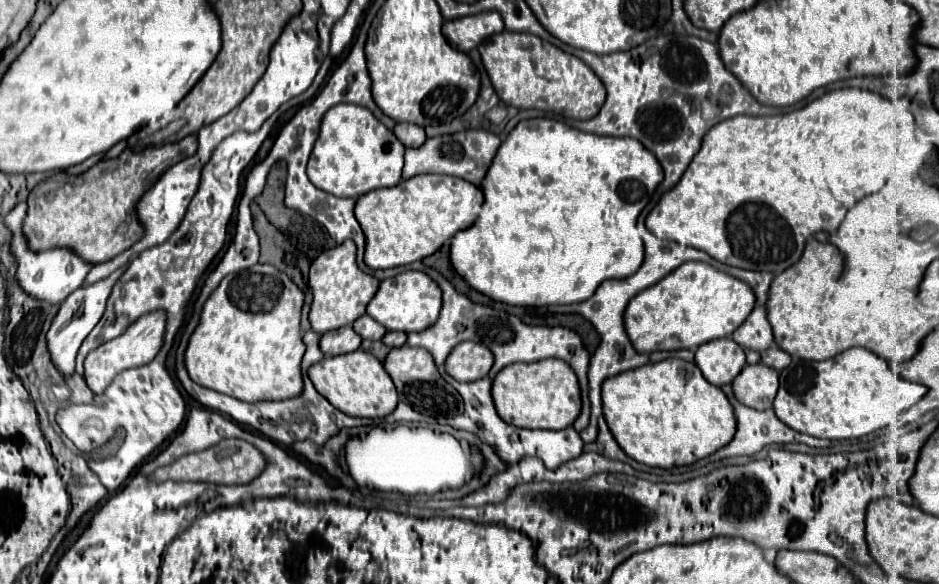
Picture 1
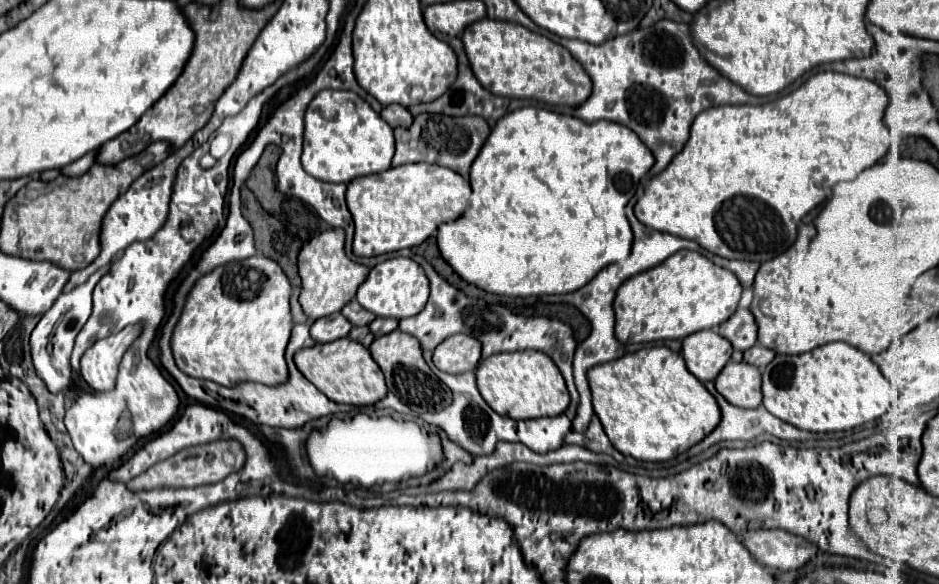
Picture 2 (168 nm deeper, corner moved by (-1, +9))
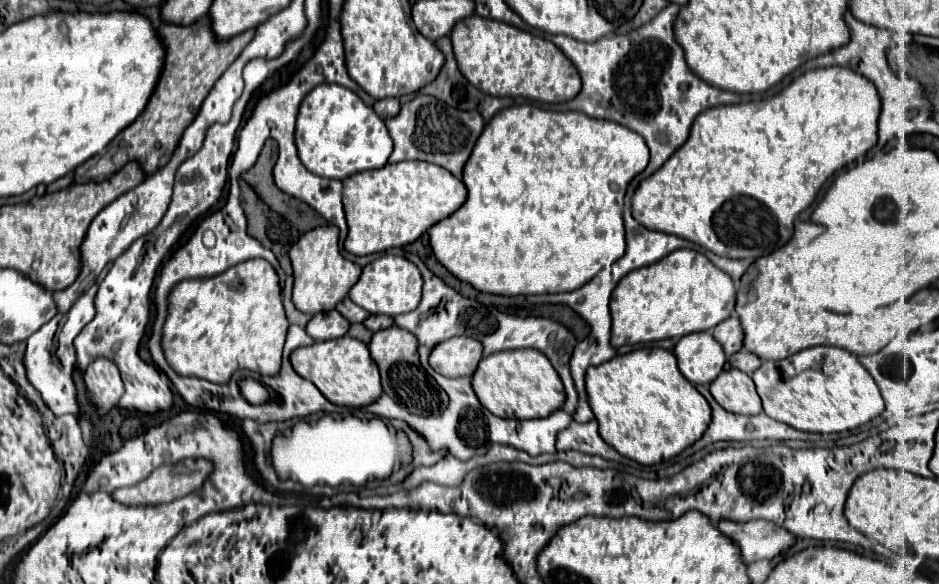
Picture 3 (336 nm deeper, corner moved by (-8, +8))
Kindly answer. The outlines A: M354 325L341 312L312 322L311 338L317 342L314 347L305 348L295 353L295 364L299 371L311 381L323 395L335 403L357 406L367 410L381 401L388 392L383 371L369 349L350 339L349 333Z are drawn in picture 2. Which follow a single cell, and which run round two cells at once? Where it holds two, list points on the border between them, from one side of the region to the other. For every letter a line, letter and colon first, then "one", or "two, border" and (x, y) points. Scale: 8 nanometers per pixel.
A: two, border (347, 337), (344, 336), (330, 342), (317, 343)

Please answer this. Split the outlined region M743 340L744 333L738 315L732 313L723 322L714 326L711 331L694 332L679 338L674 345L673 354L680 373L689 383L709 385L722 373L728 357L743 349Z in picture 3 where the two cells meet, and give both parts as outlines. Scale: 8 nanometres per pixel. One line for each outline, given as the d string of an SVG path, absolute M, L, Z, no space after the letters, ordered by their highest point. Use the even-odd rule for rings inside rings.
M736 313L730 314L723 322L714 326L711 334L722 345L724 355L727 357L743 349L744 333Z
M711 331L694 332L679 338L673 354L680 373L693 385L711 384L722 373L728 360Z

